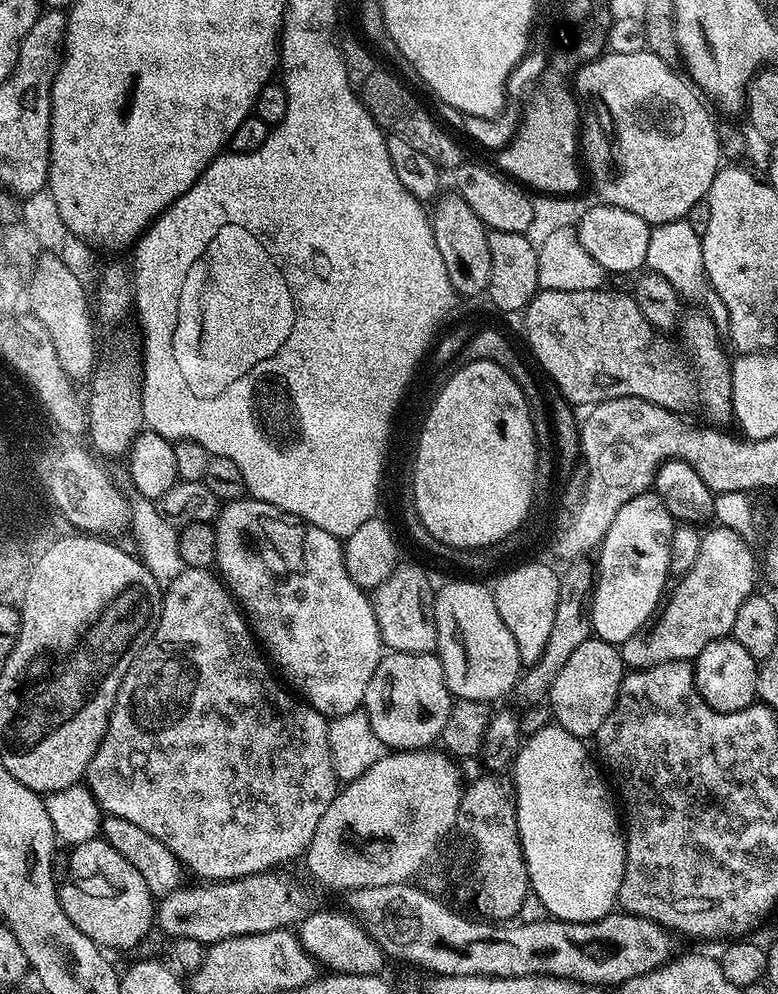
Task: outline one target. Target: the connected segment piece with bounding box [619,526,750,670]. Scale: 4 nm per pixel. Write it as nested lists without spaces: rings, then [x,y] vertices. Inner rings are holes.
[[[712,526],[709,532],[705,531],[701,535],[698,559],[694,562],[694,566],[690,566],[690,570],[686,570],[684,576],[679,577],[671,585],[658,615],[630,638],[626,638],[624,644],[619,645],[625,669],[639,670],[675,660],[695,661],[697,654],[706,650],[710,642],[723,640],[731,633],[734,617],[738,614],[738,606],[742,606],[742,602],[750,594],[748,580],[744,577],[744,544],[746,544],[745,537],[739,536],[729,528]]]

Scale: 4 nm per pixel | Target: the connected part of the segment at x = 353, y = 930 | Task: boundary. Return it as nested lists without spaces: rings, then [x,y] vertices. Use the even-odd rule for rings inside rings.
[[[328,908],[325,912],[309,911],[298,924],[300,944],[312,955],[317,965],[324,967],[325,964],[333,973],[345,972],[363,976],[383,973],[386,963],[383,950],[372,941],[370,934],[355,916],[344,912],[339,912],[336,908]]]

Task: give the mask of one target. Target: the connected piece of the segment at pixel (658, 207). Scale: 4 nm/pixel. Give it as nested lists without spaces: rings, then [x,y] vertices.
[[[647,50],[638,54],[618,54],[617,52],[605,51],[589,60],[587,64],[581,64],[574,72],[575,91],[581,97],[588,96],[589,102],[592,103],[592,112],[596,115],[597,122],[600,123],[600,132],[602,135],[608,136],[608,144],[604,144],[600,148],[601,158],[608,160],[608,188],[601,190],[599,199],[605,204],[613,204],[622,210],[630,210],[630,214],[638,214],[638,218],[642,218],[647,224],[653,226],[685,219],[689,215],[688,211],[699,200],[701,203],[707,197],[710,186],[722,167],[720,139],[716,133],[717,121],[712,120],[711,114],[708,113],[709,105],[702,99],[701,93],[683,75],[680,77],[672,68],[675,67],[669,61],[660,56],[655,56]]]

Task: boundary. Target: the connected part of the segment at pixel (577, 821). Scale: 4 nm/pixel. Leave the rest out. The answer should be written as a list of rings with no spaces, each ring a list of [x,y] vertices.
[[[547,726],[521,743],[510,768],[510,779],[515,785],[517,834],[520,835],[531,895],[544,903],[549,917],[583,924],[594,922],[617,907],[624,877],[626,839],[617,797],[606,783],[590,748],[588,753],[584,744],[587,743],[581,737],[570,734],[565,728]]]

